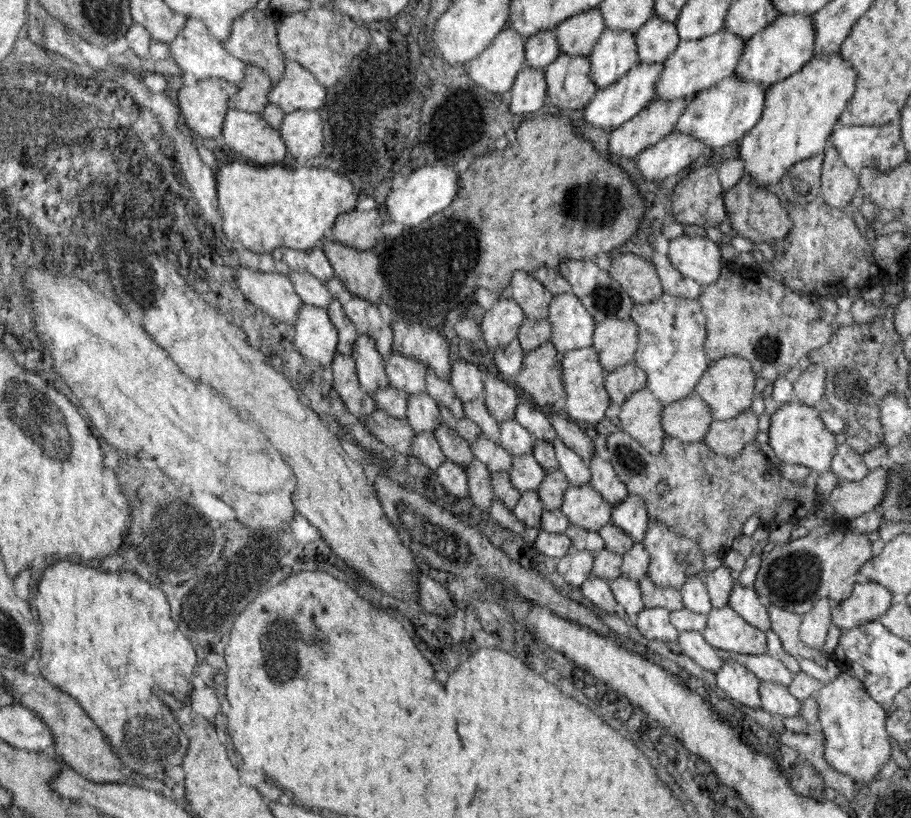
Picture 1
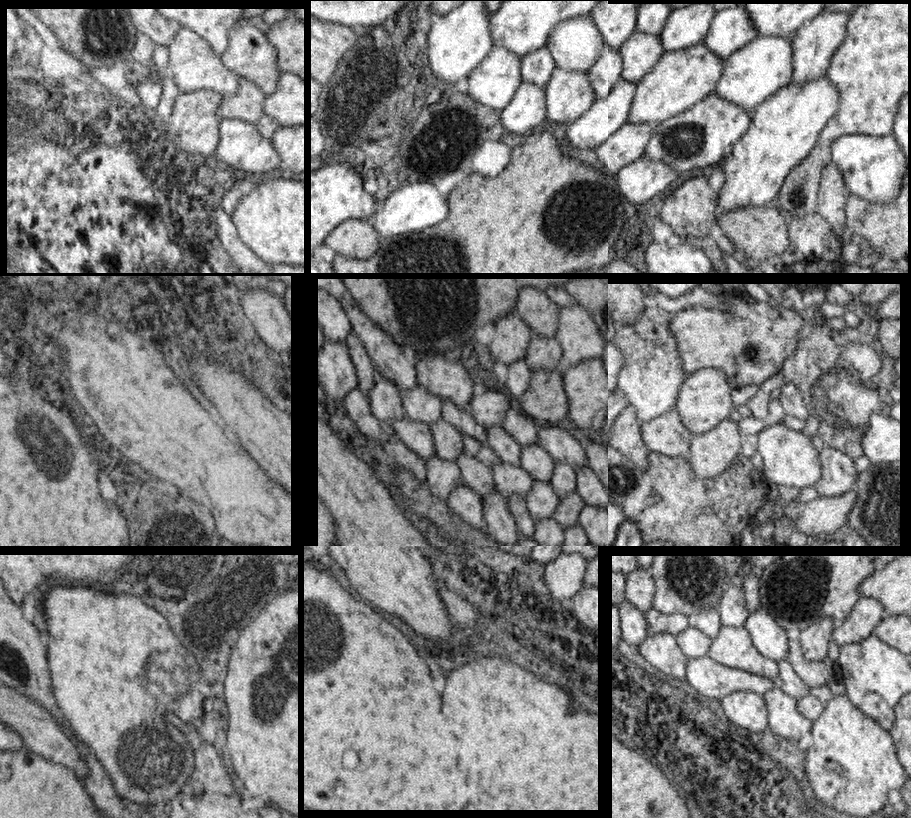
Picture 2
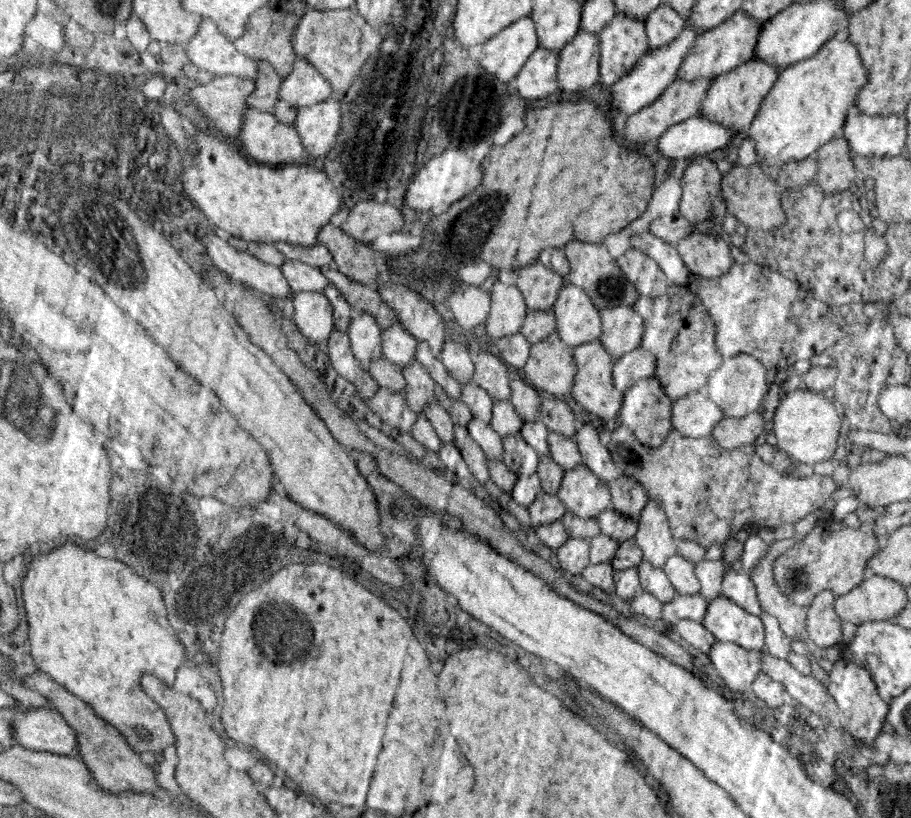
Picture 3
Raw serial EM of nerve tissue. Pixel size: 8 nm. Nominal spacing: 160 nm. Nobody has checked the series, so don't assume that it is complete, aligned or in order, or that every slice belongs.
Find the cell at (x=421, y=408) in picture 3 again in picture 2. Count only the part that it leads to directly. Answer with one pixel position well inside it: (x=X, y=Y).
(x=448, y=440)

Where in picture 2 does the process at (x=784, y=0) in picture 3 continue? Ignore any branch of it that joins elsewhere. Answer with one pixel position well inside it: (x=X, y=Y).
(x=733, y=27)

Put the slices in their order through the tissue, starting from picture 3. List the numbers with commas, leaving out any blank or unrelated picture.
3, 1, 2

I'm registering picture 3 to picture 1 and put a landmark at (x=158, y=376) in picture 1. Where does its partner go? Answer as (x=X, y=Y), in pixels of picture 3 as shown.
(x=158, y=376)

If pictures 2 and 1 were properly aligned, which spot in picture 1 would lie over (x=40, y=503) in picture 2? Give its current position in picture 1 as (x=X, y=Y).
(x=53, y=500)

